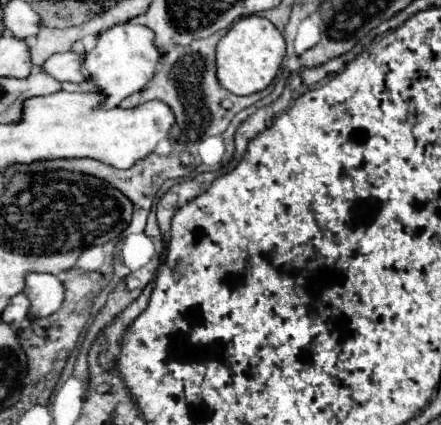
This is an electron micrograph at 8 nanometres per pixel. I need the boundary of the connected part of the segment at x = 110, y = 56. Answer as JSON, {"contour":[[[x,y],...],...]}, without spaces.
{"contour":[[[140,23],[114,25],[98,35],[96,47],[86,53],[80,69],[84,71],[86,81],[92,81],[96,85],[94,93],[104,97],[100,101],[100,107],[118,107],[120,101],[128,97],[128,93],[132,95],[136,91],[142,91],[144,85],[152,79],[160,59],[158,49],[152,45],[152,37],[154,33]]]}

